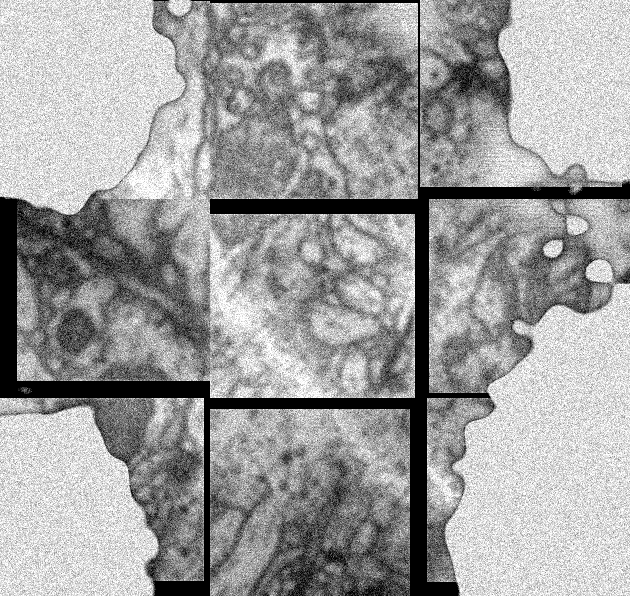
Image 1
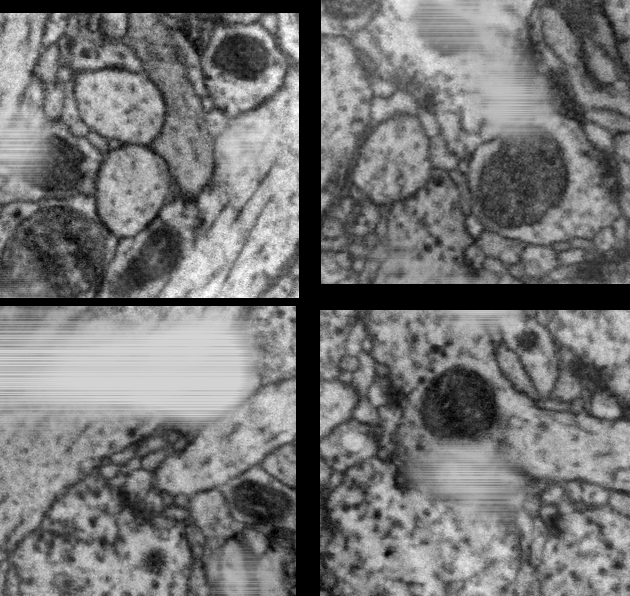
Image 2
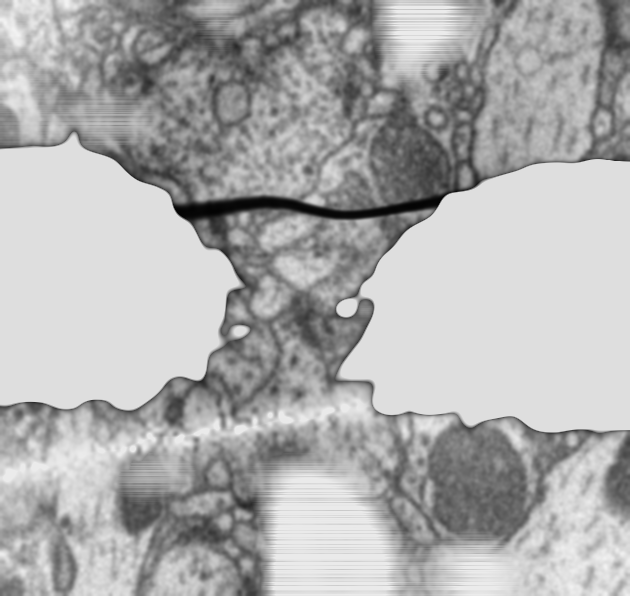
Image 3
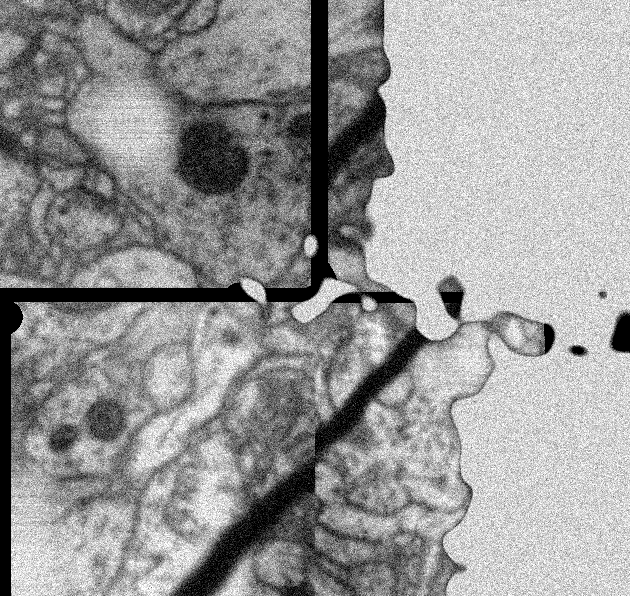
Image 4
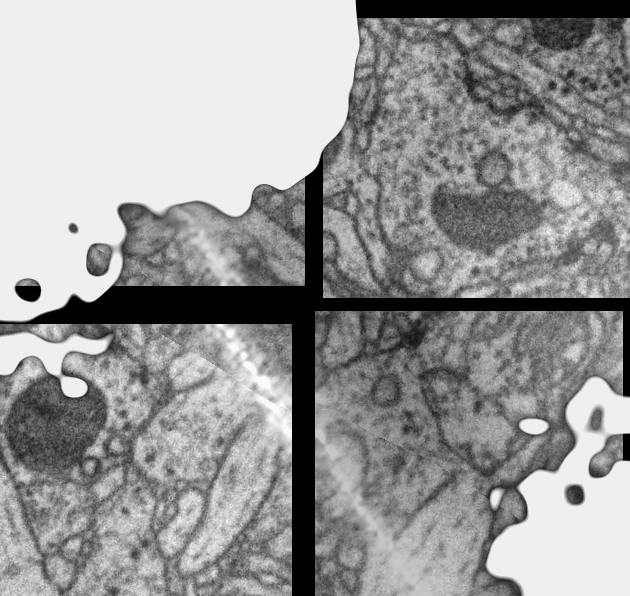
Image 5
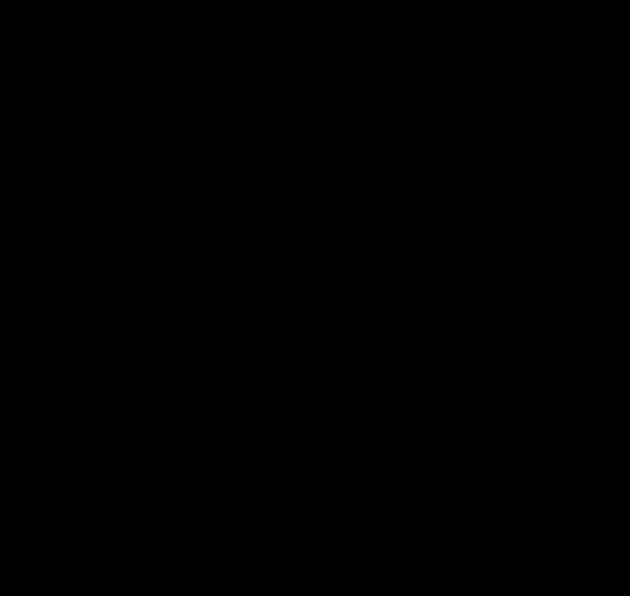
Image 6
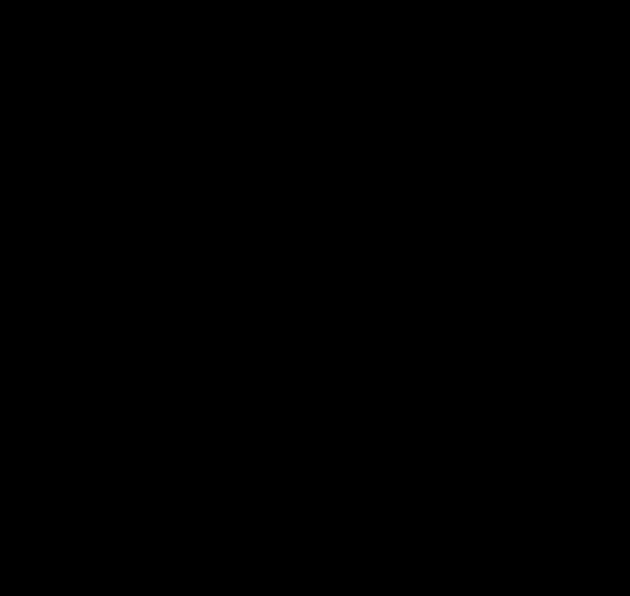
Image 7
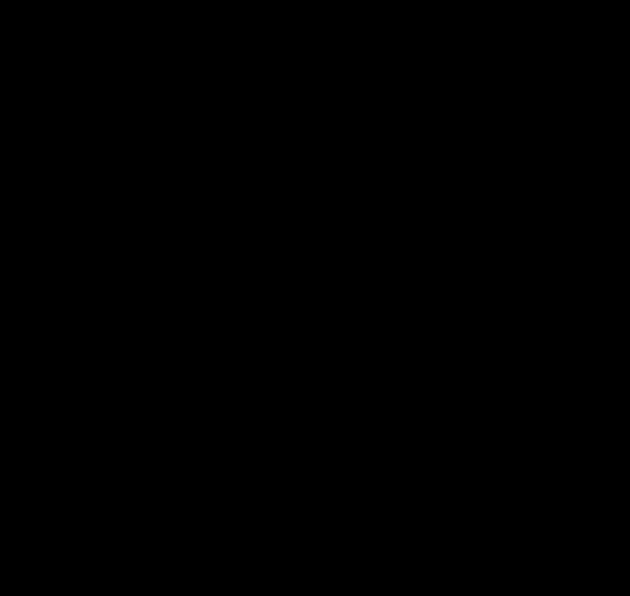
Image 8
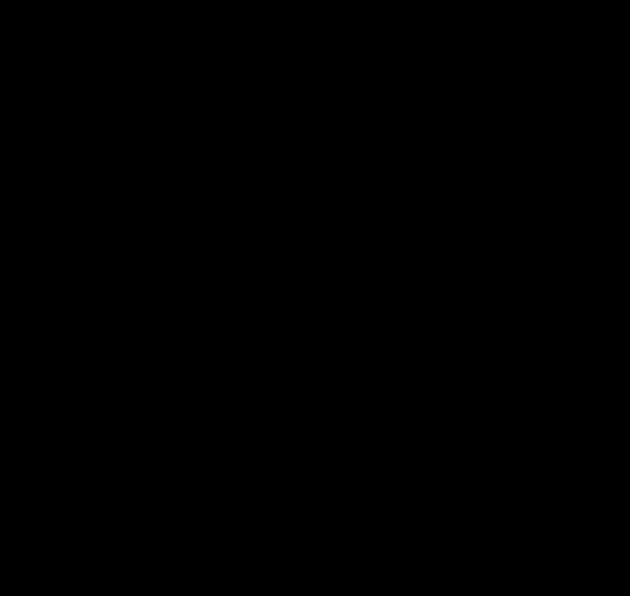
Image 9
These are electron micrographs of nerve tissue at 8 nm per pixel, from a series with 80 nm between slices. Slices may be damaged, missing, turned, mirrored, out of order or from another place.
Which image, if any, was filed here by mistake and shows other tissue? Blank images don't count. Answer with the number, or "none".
2

